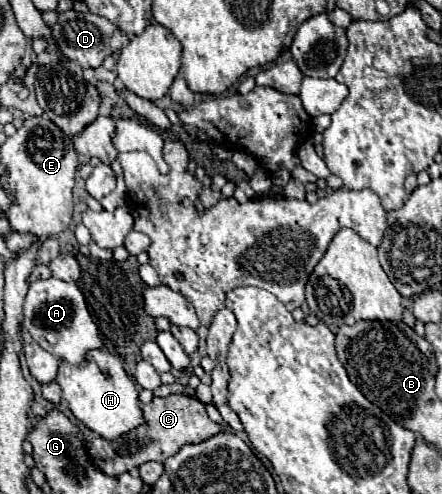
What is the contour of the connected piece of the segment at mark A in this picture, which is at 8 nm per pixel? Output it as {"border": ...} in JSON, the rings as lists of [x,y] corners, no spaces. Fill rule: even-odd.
{"border":[[[49,277],[29,285],[23,305],[23,327],[45,351],[69,363],[83,363],[87,351],[103,347],[103,339],[87,309],[81,289],[75,283],[65,283],[61,279]]]}

